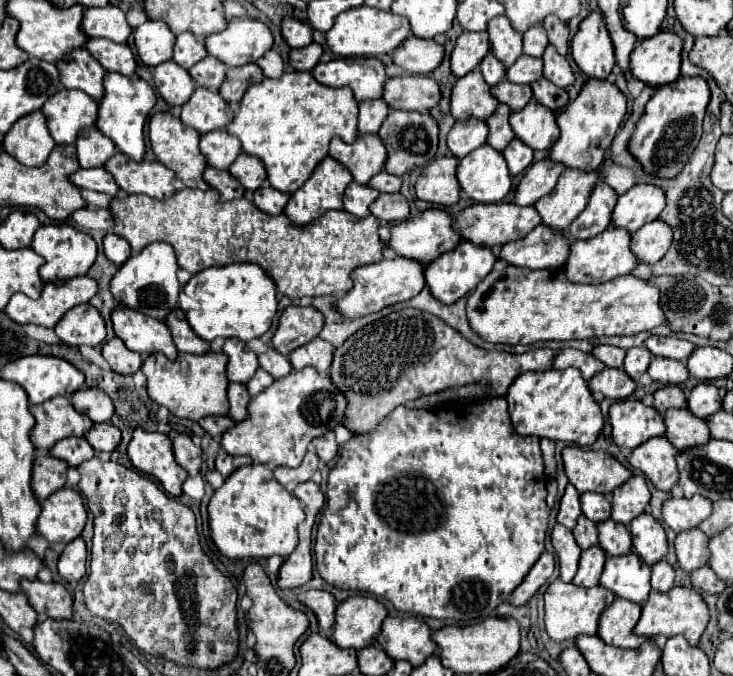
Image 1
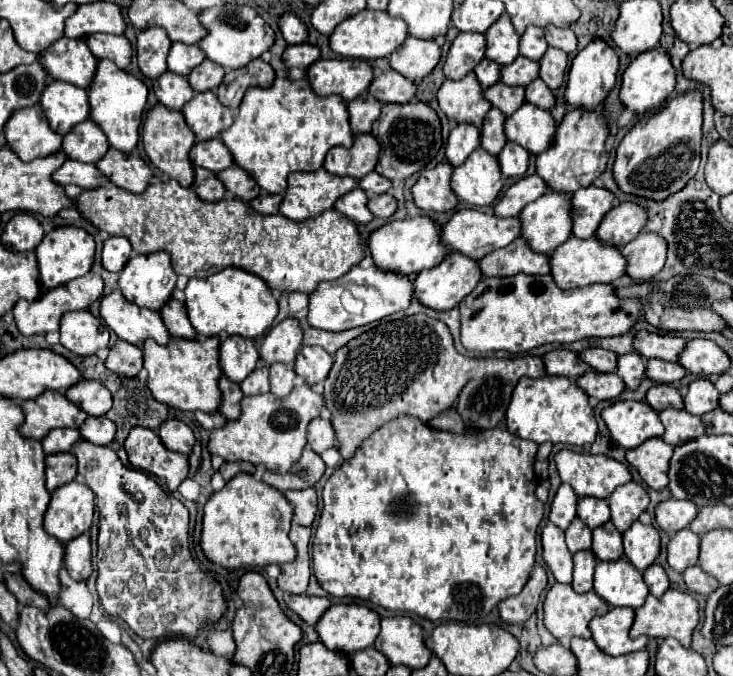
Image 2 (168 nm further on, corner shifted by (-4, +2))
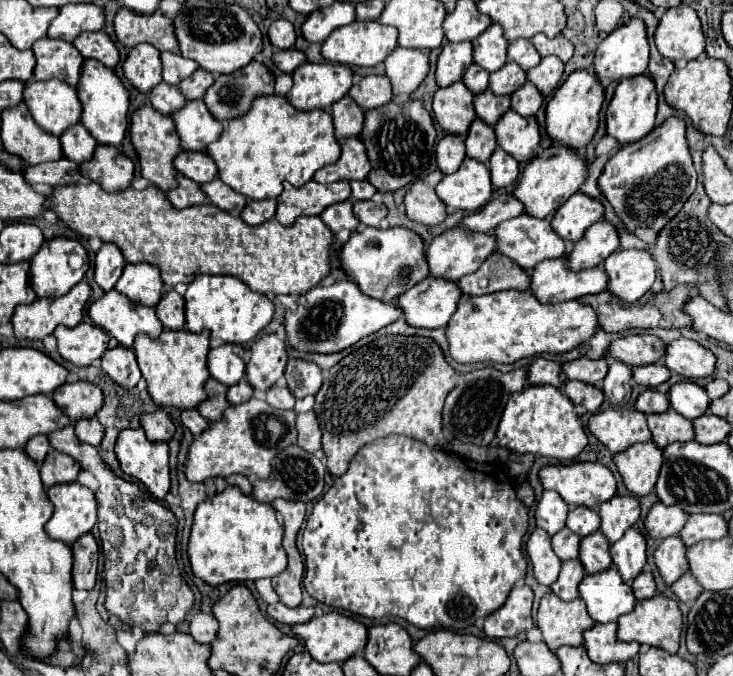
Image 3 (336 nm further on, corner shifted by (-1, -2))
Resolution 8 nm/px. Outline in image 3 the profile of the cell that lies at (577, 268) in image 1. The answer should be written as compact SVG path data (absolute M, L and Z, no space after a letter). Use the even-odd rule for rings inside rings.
M565 258L545 260L531 272L529 292L541 304L557 304L575 300L587 294L599 294L607 286L607 274L601 266L571 272L565 268Z

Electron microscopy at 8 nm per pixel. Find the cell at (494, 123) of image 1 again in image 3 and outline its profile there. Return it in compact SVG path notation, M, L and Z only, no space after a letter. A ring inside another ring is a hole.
M475 118L471 128L469 128L469 134L465 138L465 146L467 146L467 156L469 158L481 160L483 164L489 162L493 150L497 148L493 128L489 124L485 124L483 120Z

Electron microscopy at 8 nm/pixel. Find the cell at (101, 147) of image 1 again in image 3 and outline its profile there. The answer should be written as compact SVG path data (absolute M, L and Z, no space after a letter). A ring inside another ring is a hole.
M79 122L61 134L61 146L63 146L63 154L67 160L81 164L93 156L97 140L93 140L93 136L89 136L87 128Z

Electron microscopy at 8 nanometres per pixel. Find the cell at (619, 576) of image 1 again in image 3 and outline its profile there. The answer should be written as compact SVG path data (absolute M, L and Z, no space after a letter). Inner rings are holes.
M609 568L609 570L599 572L599 574L585 576L583 582L579 584L579 596L585 600L587 612L595 622L617 622L619 616L623 616L635 608L635 598L633 598L631 586L627 586L621 580L621 576L617 574L615 568Z

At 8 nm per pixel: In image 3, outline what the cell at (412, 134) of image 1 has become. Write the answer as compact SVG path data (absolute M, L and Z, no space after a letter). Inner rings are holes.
M391 100L381 108L367 110L359 140L363 142L367 158L373 166L367 180L379 192L395 192L421 178L435 152L433 120L419 100L407 100L403 104Z

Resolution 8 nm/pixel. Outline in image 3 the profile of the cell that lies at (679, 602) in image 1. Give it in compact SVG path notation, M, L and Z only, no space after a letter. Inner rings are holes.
M655 596L649 600L639 600L635 604L635 610L621 616L617 620L617 640L623 642L639 642L639 644L647 644L647 646L657 646L667 650L669 654L677 654L679 648L679 636L681 636L681 626L683 626L683 614L677 606L675 600L665 598L665 596Z

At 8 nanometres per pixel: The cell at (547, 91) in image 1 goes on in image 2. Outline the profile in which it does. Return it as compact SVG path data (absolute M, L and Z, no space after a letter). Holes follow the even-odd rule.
M536 78L534 82L530 82L526 86L526 100L540 106L540 108L544 108L544 110L550 110L550 108L556 106L556 98L554 98L552 90L540 78Z

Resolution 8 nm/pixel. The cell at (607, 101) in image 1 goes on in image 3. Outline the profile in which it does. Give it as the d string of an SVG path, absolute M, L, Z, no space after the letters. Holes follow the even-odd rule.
M553 144L549 150L543 150L541 156L533 158L525 166L523 176L511 194L517 200L521 200L521 204L525 206L525 214L535 216L535 218L547 218L571 194L575 194L579 190L579 186L585 182L585 178L587 178L587 166L585 166L585 160L581 158L581 154L571 148L563 148L563 146Z

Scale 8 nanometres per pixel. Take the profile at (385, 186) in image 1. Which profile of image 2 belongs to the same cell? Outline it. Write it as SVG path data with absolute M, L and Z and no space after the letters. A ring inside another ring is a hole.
M370 172L368 176L364 176L360 182L360 188L364 188L368 194L384 194L392 188L392 182L384 176L380 176L378 172Z

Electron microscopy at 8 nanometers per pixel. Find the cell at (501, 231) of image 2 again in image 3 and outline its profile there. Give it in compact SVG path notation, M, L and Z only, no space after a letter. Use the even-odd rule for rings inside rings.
M451 228L451 230L443 232L441 236L437 236L425 252L425 258L429 264L429 274L435 278L457 282L461 276L475 272L485 262L485 258L493 252L493 248L495 248L493 234L479 234L479 232L467 232L461 228Z

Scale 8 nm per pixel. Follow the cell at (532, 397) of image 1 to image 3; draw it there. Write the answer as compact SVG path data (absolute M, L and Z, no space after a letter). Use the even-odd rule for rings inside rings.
M529 386L509 398L497 428L497 444L517 454L575 460L587 446L587 434L575 414L575 406L561 390L553 386Z

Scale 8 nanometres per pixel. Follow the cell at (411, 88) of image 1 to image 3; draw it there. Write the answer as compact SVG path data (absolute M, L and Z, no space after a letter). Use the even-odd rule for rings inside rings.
M365 76L359 82L353 84L349 90L349 96L363 108L363 110L373 110L383 104L387 104L393 98L391 92L391 82L387 76Z

